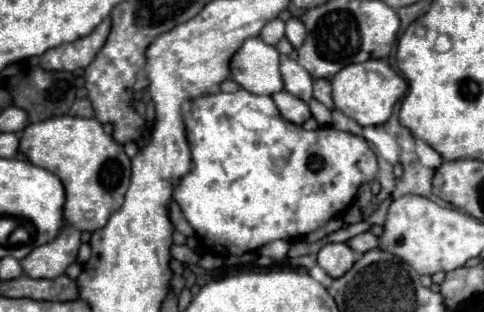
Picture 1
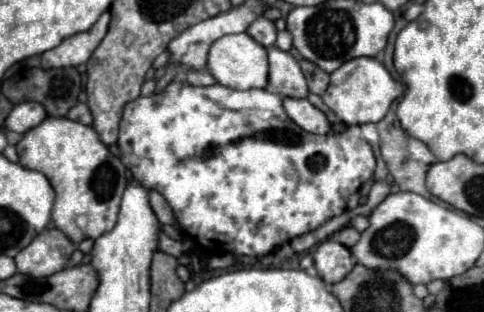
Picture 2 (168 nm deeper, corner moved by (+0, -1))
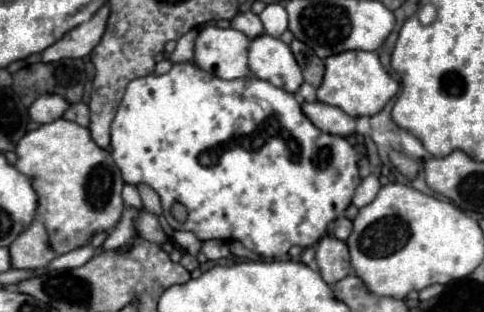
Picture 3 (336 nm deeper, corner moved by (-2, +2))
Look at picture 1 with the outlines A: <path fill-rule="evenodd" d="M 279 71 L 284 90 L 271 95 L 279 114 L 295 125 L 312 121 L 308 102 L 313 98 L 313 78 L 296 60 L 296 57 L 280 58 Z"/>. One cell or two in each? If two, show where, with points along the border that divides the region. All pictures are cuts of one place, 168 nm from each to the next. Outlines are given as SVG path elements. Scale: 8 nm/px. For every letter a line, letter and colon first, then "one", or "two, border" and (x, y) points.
A: two, border (284, 90), (296, 96), (307, 102)

